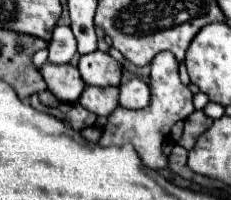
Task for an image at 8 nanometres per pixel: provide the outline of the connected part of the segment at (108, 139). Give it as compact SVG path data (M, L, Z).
M162 52L162 54L154 56L154 60L150 62L150 84L148 84L148 88L151 91L151 100L146 108L126 110L126 108L118 106L108 116L108 124L102 132L100 146L110 146L110 144L122 146L122 144L130 142L148 168L160 170L160 168L168 166L168 158L162 152L162 142L168 138L170 128L178 120L184 120L184 118L188 118L188 114L194 112L194 104L192 104L194 94L182 84L180 74L178 74L178 64L176 64L176 58L172 56L172 52Z

